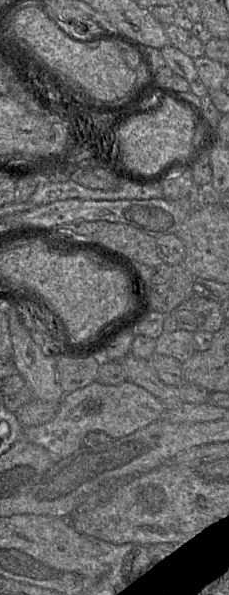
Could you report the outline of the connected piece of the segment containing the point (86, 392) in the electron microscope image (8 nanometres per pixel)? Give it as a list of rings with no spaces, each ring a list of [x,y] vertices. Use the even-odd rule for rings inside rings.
[[[93,381],[64,394],[55,416],[41,426],[23,428],[22,438],[45,448],[56,463],[78,450],[80,442],[89,432],[99,432],[111,439],[118,439],[158,420],[162,412],[161,402],[140,386],[130,382],[103,385]]]

